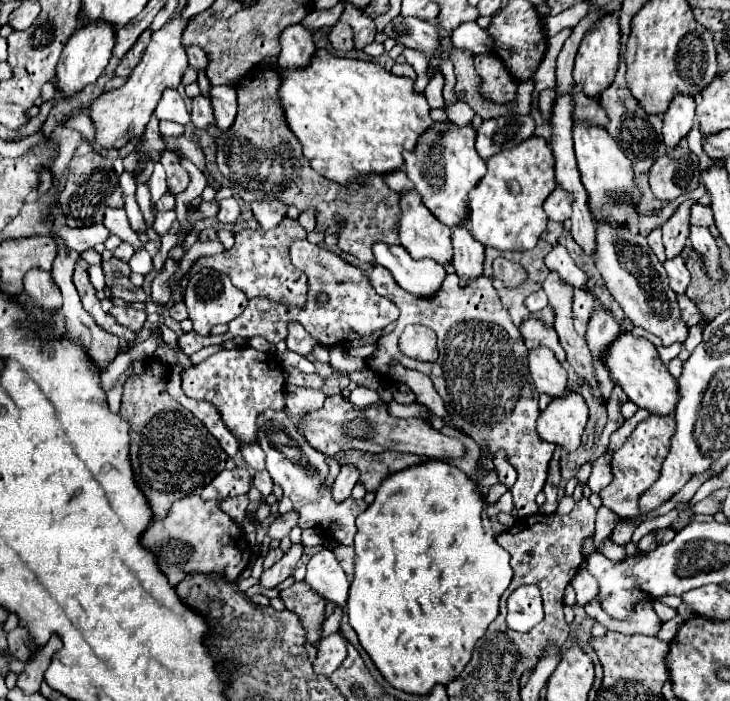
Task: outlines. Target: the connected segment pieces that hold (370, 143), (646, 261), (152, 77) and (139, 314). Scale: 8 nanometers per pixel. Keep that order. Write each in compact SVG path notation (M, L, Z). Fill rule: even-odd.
M300 23L286 27L286 31L280 35L280 45L282 45L282 53L278 57L278 65L282 69L306 67L306 71L286 71L286 79L282 81L278 91L288 125L302 143L304 155L310 161L311 167L326 179L346 187L350 183L362 185L364 183L362 179L370 173L386 175L398 171L404 165L402 151L414 151L418 137L424 131L428 131L428 127L434 125L434 121L430 119L430 105L424 93L414 91L412 79L396 77L376 63L332 57L324 49L316 51L310 31Z
M596 223L596 241L598 249L594 255L594 263L602 273L602 279L606 281L606 289L622 307L632 325L660 337L664 347L672 343L684 343L688 337L688 327L680 317L676 293L670 289L668 275L658 257L650 251L646 239L630 227Z
M180 13L166 23L160 31L152 33L152 39L144 51L142 61L136 65L132 75L128 77L126 85L100 95L92 107L90 107L90 119L94 123L94 149L106 151L106 149L122 149L126 143L130 143L136 137L142 137L160 97L162 91L172 87L176 89L180 85L182 73L188 67L186 51L182 45L182 31L186 29L186 21L182 21Z
M122 305L112 307L112 309L110 309L110 315L112 315L120 325L130 327L132 331L142 329L142 325L144 325L144 321L146 321L146 313L144 313L144 311L136 311L136 309L132 309L132 307L122 307Z

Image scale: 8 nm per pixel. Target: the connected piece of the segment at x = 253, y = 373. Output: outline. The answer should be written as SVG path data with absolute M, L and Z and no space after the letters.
M252 347L222 349L200 365L186 369L182 375L182 389L192 399L212 403L238 443L258 443L258 415L268 409L282 411L286 407L284 369L276 359L270 363L268 353L260 353Z

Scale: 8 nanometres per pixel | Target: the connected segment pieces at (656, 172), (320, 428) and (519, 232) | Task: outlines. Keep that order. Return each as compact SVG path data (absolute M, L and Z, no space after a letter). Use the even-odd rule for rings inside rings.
M678 145L650 169L652 193L662 201L674 201L680 195L690 193L700 185L698 163L698 157L688 147Z
M342 395L326 397L324 407L314 413L304 415L296 423L296 429L316 451L324 455L336 455L338 451L346 451L346 449L360 449L360 451L370 451L370 453L400 451L400 453L436 457L436 459L442 459L442 457L456 459L464 455L464 445L458 439L452 439L452 437L442 435L440 431L434 431L424 419L414 419L414 417L396 419L388 413L386 403L358 409Z
M530 137L508 151L496 153L488 159L486 175L470 191L468 227L472 237L484 247L498 251L534 249L548 223L542 203L554 187L554 157L542 137Z

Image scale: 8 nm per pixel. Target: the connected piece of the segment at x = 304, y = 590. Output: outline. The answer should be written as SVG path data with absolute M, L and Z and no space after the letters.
M296 581L288 589L280 591L280 599L286 609L296 613L306 629L308 641L318 641L322 637L322 621L326 613L326 601L308 583Z

